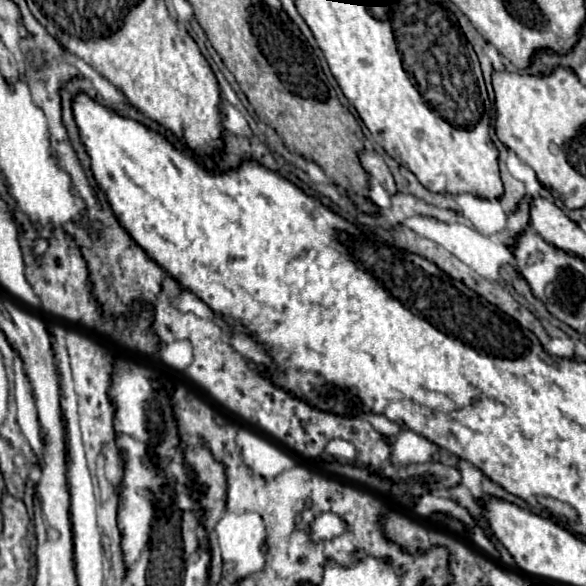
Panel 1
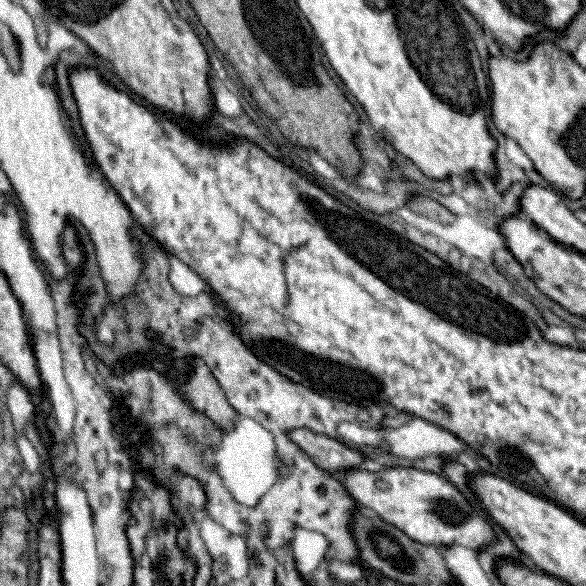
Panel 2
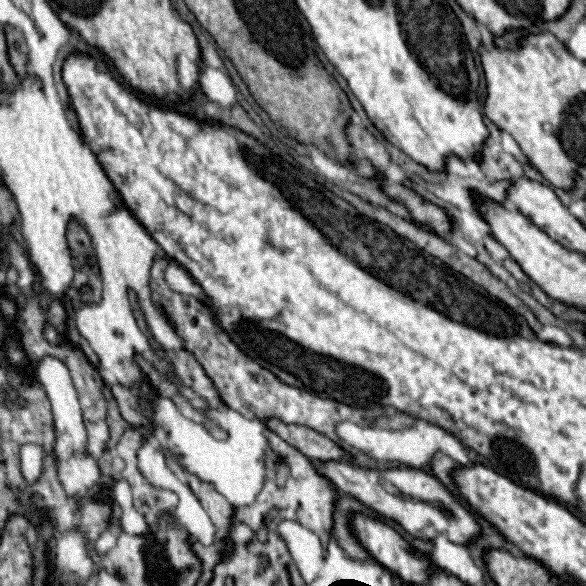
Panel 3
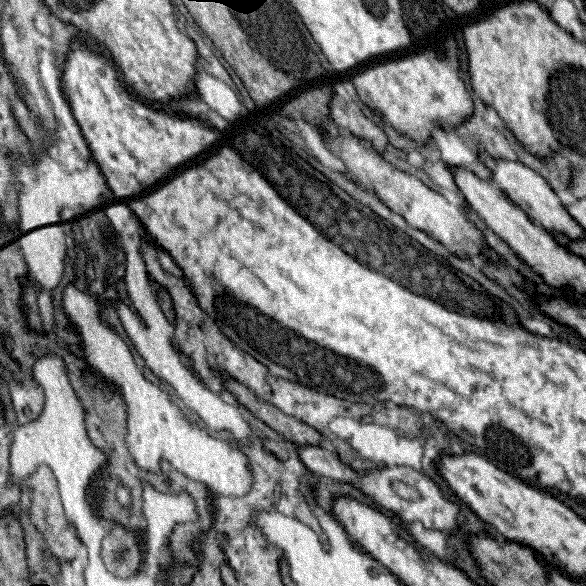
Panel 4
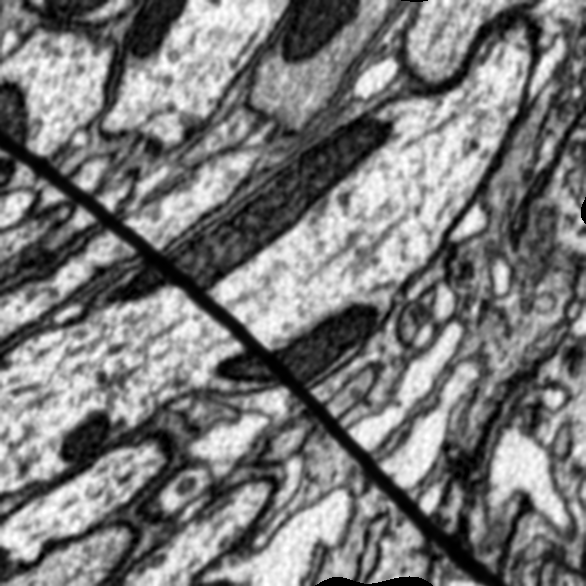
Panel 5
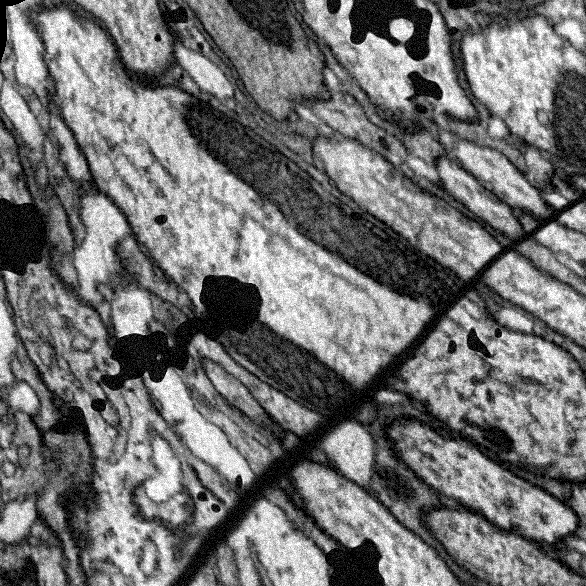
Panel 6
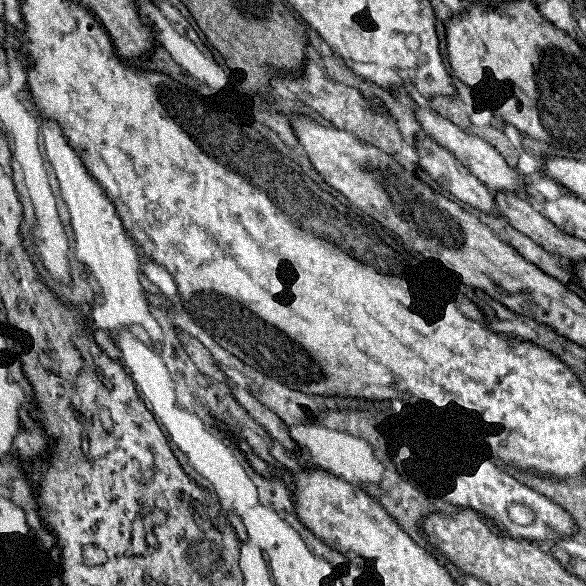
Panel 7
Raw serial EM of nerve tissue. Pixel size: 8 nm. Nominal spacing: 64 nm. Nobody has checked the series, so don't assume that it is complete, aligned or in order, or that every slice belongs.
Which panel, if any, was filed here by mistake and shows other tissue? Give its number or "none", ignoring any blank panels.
none

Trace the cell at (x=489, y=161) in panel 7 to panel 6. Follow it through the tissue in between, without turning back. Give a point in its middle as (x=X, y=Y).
(x=493, y=170)

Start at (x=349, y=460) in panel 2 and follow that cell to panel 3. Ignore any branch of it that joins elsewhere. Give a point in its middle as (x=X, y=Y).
(x=313, y=445)

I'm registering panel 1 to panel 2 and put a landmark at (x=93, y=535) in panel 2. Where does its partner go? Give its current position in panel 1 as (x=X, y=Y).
(x=96, y=528)

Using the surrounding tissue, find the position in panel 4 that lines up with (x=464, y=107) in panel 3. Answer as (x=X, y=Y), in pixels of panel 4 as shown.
(x=455, y=88)

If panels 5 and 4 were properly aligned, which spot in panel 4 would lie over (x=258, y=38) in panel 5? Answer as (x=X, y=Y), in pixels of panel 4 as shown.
(x=328, y=47)

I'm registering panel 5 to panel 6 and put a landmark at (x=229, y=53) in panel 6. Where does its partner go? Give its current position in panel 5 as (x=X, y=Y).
(x=358, y=53)

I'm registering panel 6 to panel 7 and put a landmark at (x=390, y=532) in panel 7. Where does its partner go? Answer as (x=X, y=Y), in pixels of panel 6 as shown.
(x=376, y=517)

